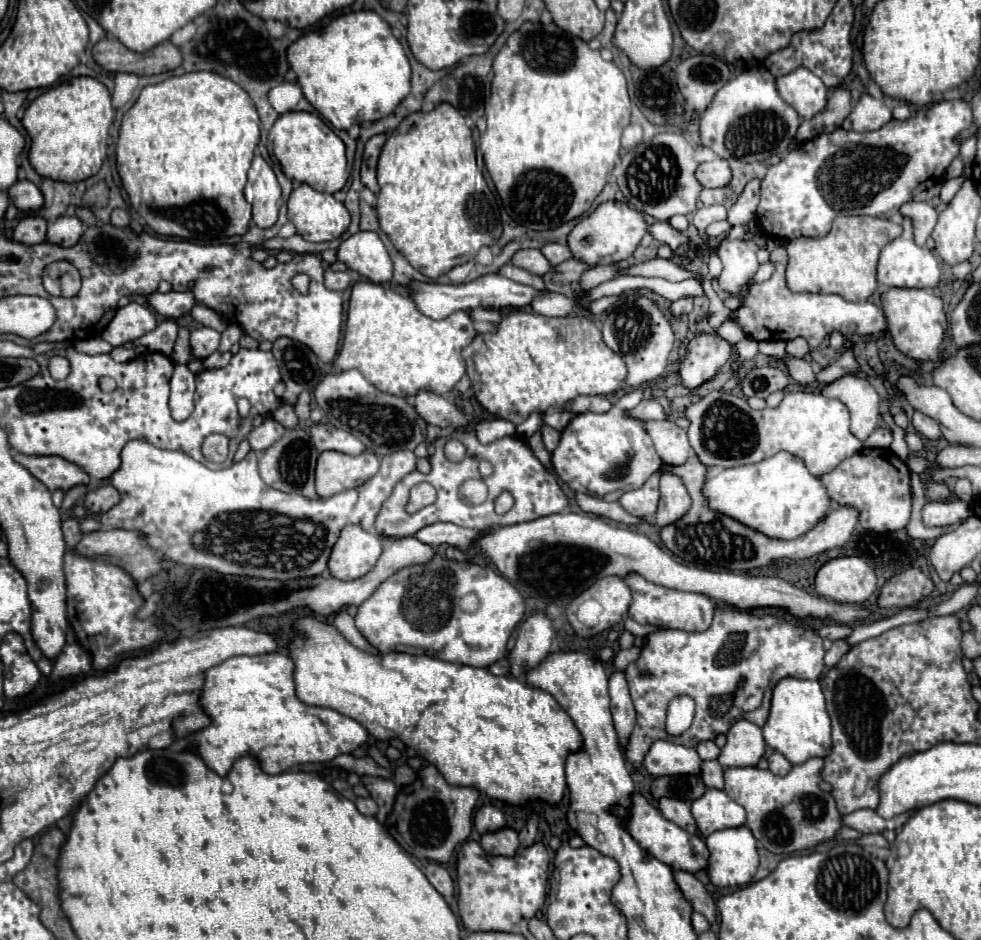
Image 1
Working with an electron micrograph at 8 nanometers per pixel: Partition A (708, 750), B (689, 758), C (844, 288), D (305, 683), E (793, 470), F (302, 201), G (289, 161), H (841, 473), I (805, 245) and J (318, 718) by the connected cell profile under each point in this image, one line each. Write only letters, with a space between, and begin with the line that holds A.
A
B
C I
D
E
F
G
H
J

